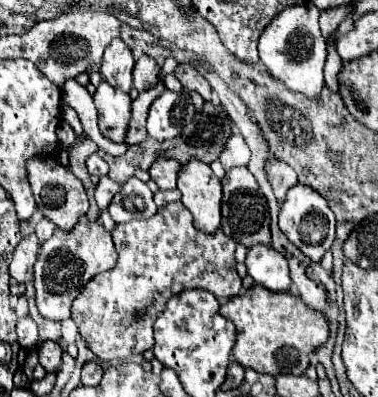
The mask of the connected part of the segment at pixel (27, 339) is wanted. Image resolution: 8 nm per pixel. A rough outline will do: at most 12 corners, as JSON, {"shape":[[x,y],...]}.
{"shape":[[30,317],[18,319],[18,343],[32,351],[40,343],[38,325]]}

